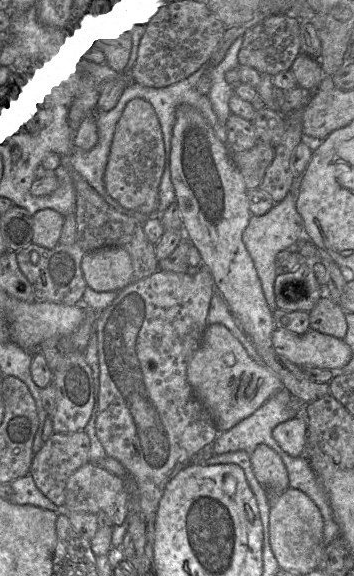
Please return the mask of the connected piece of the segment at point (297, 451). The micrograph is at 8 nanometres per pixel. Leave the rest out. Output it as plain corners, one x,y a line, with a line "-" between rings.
297,415
278,424
273,429
272,436
290,456
303,456
306,451
307,440
307,420
305,416

